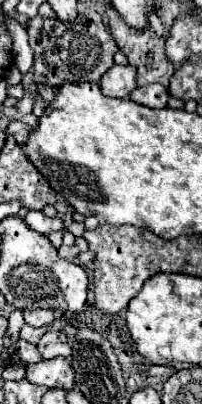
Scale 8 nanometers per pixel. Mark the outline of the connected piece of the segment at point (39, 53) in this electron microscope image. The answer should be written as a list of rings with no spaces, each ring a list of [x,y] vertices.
[[[40,16],[28,22],[30,46],[34,50],[34,82],[46,82],[50,86],[60,86],[62,82],[100,82],[104,72],[114,64],[114,54],[118,44],[106,30],[98,16],[80,18],[72,22],[60,22],[56,18],[42,20]]]

